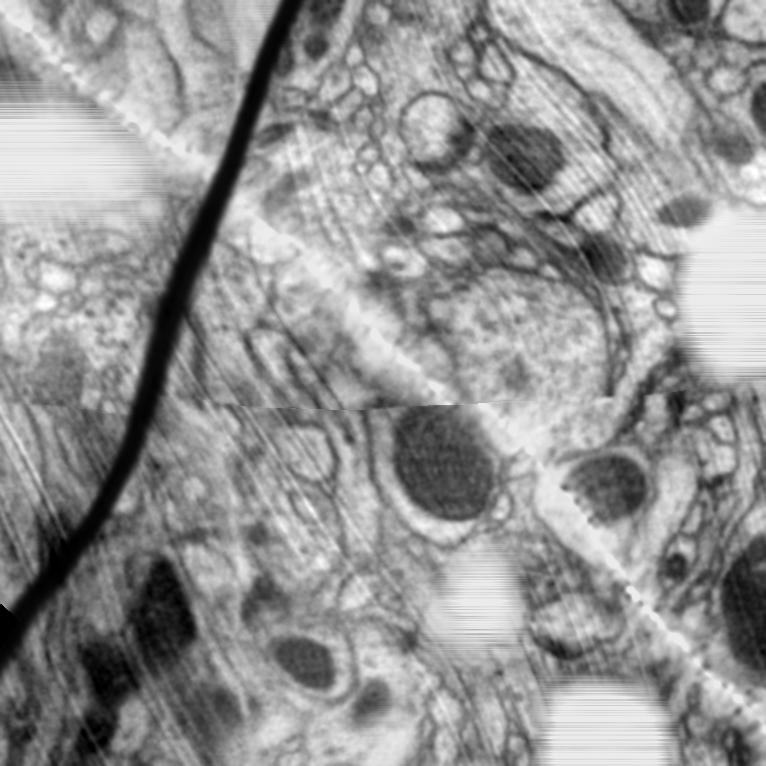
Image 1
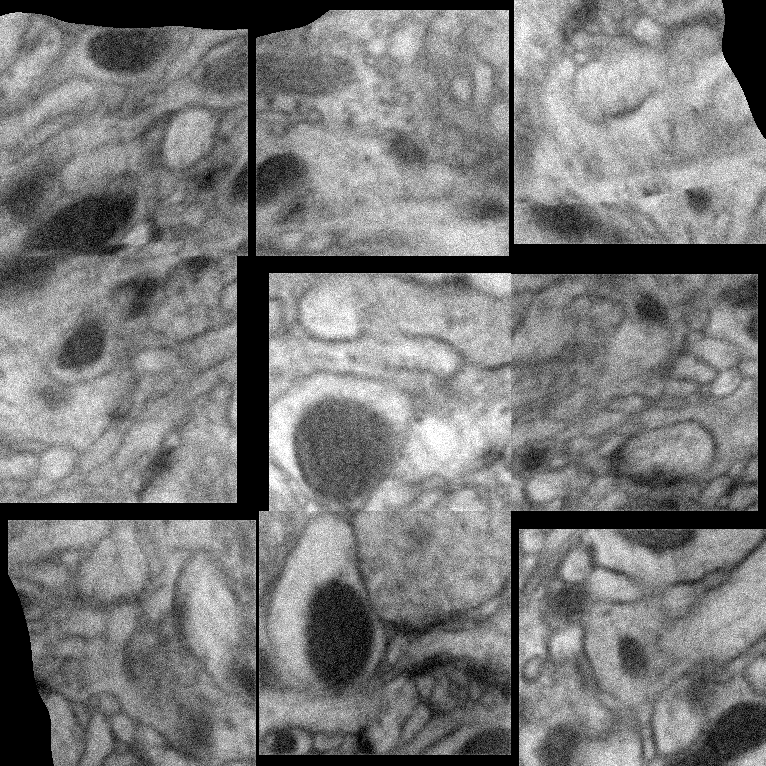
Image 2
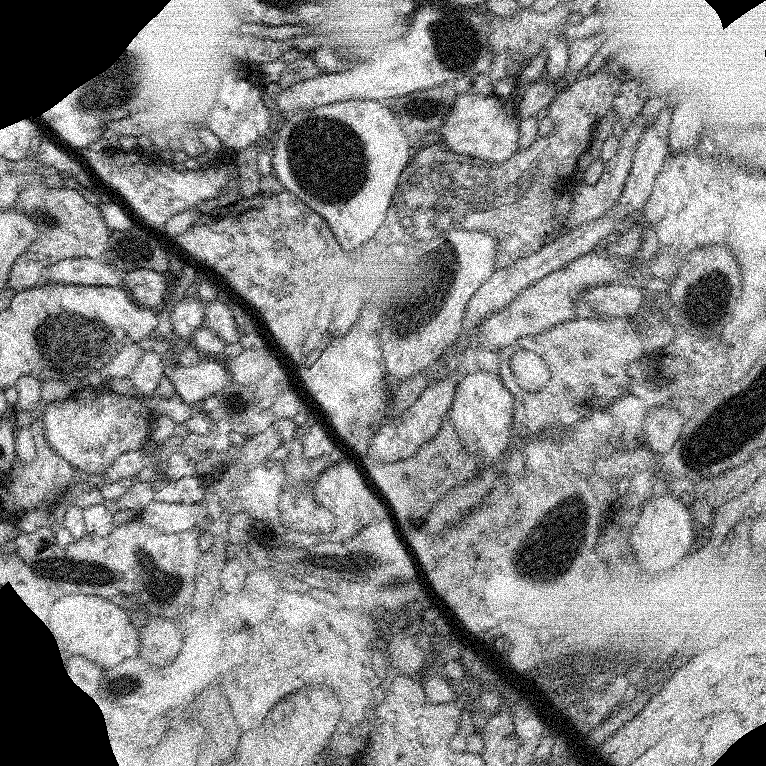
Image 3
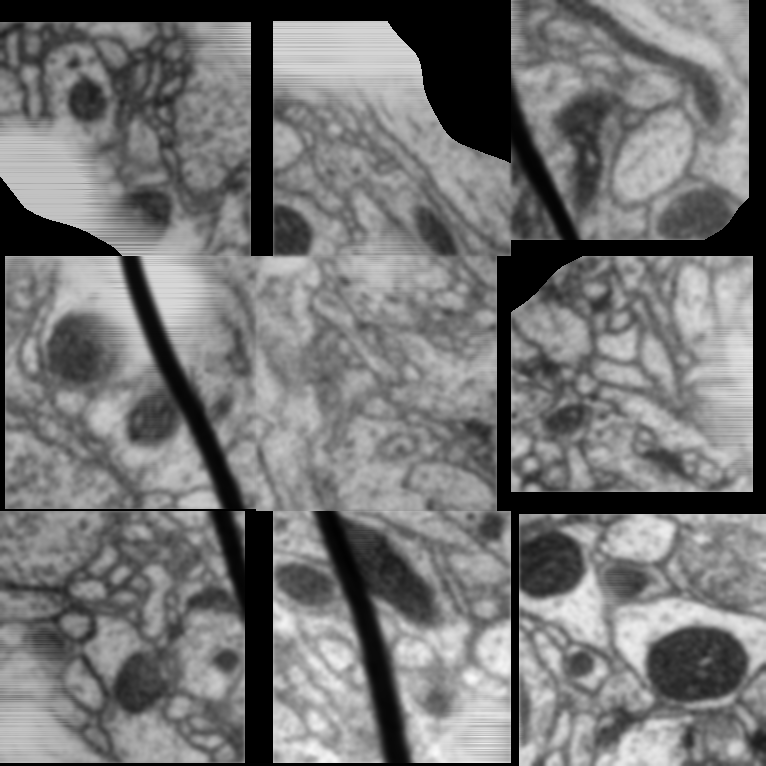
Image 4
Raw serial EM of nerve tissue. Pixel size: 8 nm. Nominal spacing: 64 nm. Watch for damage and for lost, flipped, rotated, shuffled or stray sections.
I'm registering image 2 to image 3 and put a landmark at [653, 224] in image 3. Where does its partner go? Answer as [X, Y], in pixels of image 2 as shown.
[106, 412]

